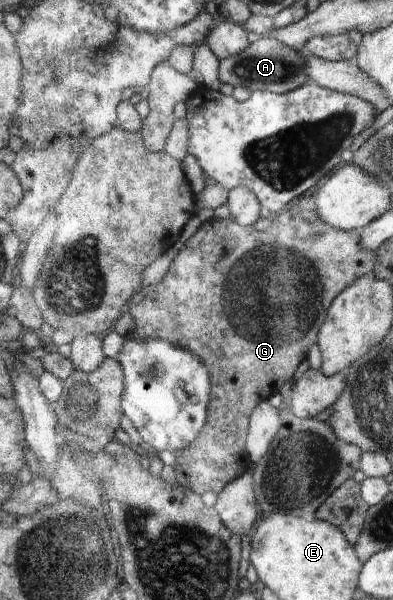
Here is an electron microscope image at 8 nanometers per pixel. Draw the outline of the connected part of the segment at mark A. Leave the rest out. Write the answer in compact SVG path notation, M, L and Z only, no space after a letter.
M273 36L263 37L261 40L249 43L245 50L220 60L218 77L223 84L229 83L234 87L244 86L251 92L269 91L284 95L308 83L305 62L299 52L289 48L279 39Z

